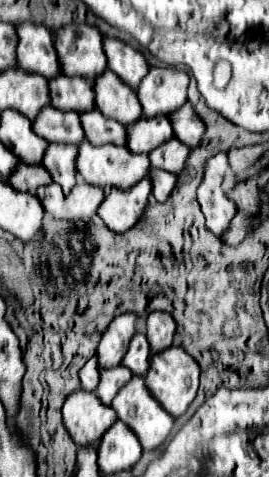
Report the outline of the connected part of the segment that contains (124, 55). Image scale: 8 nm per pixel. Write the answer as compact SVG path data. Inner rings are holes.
M103 36L103 52L107 56L107 68L113 70L125 84L135 90L149 70L145 56L123 40L111 36Z

